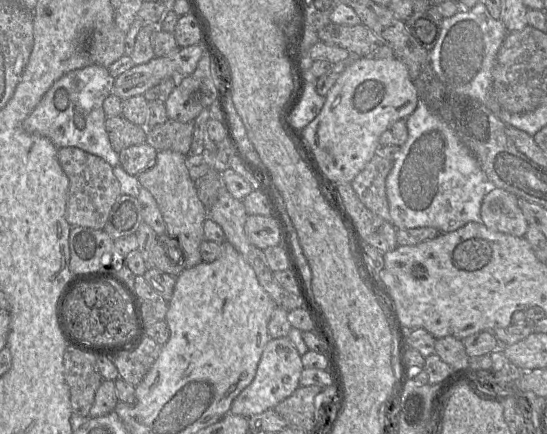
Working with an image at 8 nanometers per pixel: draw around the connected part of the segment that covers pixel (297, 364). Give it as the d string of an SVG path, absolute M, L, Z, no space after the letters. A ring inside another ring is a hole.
M288 336L270 339L261 355L253 381L234 399L229 413L249 418L274 409L300 386L303 369L301 355Z

